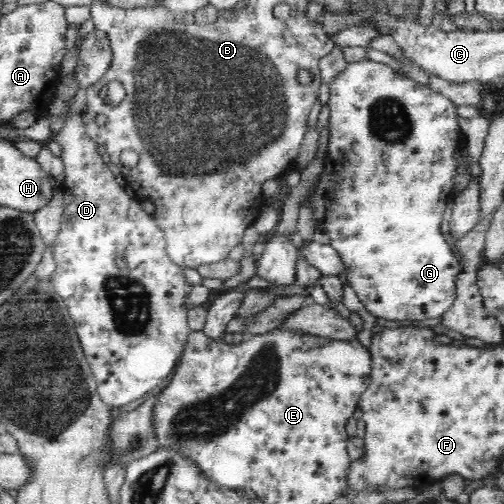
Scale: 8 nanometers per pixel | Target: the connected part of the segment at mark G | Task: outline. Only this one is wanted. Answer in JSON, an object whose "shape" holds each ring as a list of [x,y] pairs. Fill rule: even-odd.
{"shape":[[[372,59],[361,62],[350,62],[329,85],[329,145],[324,161],[324,171],[318,177],[317,187],[313,193],[302,202],[313,210],[313,218],[317,227],[330,237],[333,246],[343,258],[347,267],[347,282],[356,291],[357,296],[366,310],[380,321],[423,321],[430,318],[442,317],[451,310],[457,298],[456,279],[462,273],[461,264],[454,256],[450,244],[444,238],[444,227],[448,209],[447,201],[452,194],[452,176],[456,170],[456,152],[463,145],[460,125],[456,121],[457,106],[448,98],[432,90],[423,82],[398,74],[384,62]]]}

